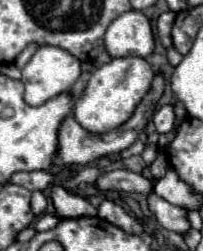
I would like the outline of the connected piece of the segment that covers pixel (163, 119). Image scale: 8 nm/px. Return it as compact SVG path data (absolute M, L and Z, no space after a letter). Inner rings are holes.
M165 105L165 107L161 107L159 111L155 111L153 123L155 123L155 127L157 127L159 133L169 133L169 131L173 129L173 123L175 123L173 107L171 107L171 105Z

